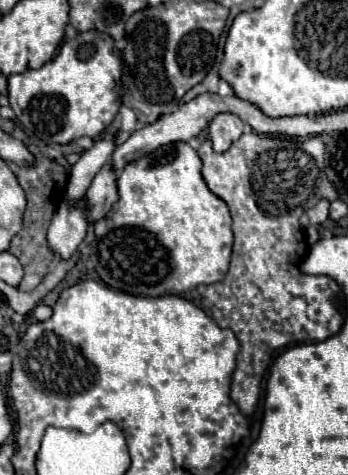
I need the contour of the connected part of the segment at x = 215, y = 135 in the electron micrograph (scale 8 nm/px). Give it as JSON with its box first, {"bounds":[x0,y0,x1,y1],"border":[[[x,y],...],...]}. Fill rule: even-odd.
{"bounds":[209,112,243,152],"border":[[[231,112],[217,114],[209,124],[209,140],[213,142],[213,150],[225,152],[243,134],[243,126],[243,120]]]}

